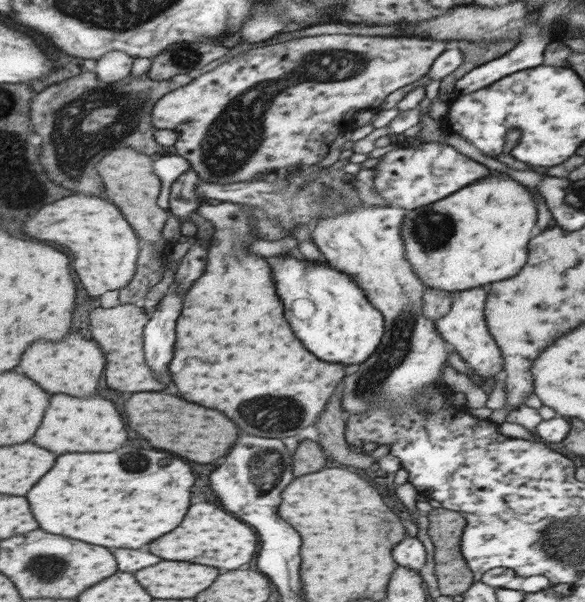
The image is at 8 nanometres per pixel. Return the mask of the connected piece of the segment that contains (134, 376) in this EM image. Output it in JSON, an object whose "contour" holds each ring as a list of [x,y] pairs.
{"contour":[[[141,303],[119,304],[115,308],[95,308],[91,312],[91,336],[99,348],[103,348],[103,356],[107,356],[105,376],[109,388],[119,392],[151,392],[163,390],[165,386],[159,384],[143,360],[143,328],[150,318],[145,314]]]}

